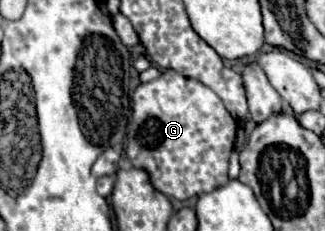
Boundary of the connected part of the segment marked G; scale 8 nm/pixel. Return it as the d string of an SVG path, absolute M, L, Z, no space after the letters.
M171 69L155 81L141 83L133 93L133 111L125 135L125 155L133 167L145 169L151 175L151 183L157 191L175 199L189 199L199 193L213 191L229 181L229 155L237 137L237 121L227 113L221 99L203 83L191 81Z

